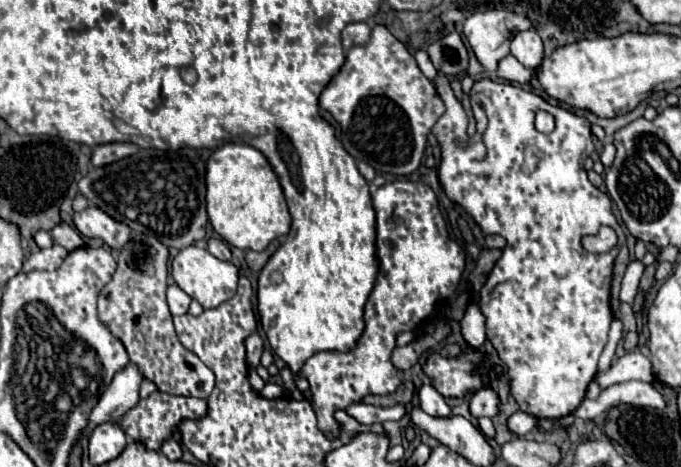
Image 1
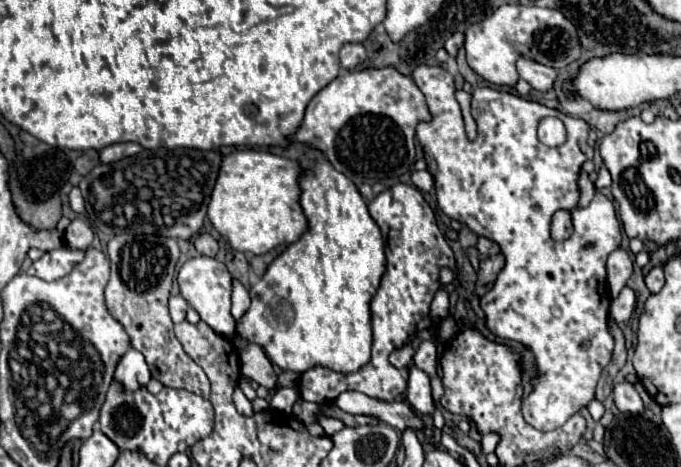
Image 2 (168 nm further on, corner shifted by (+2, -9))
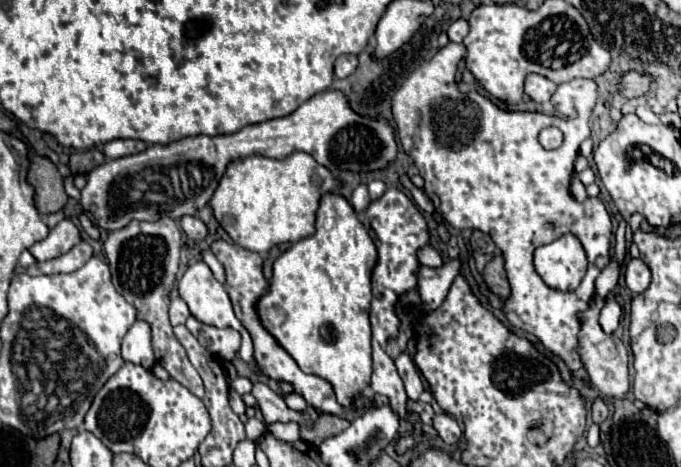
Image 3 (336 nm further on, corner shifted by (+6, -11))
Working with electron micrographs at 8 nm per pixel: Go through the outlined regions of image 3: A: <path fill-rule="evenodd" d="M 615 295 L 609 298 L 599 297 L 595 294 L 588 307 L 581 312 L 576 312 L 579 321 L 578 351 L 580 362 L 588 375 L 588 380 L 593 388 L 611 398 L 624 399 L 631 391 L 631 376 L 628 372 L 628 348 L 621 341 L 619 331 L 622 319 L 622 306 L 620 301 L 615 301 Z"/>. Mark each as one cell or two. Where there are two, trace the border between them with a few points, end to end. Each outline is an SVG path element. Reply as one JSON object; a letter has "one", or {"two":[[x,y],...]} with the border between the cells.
{"A":{"two":[[606,298],[597,320],[600,327],[606,333],[614,334]]}}

